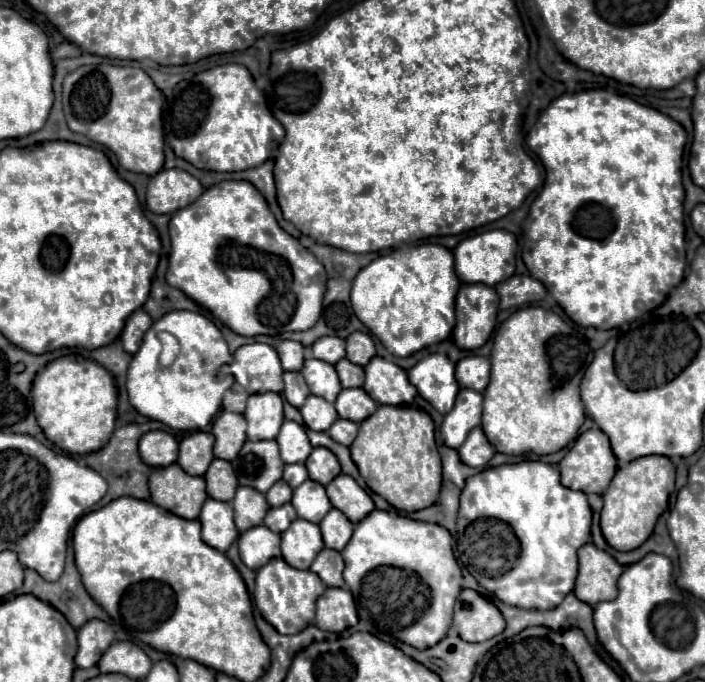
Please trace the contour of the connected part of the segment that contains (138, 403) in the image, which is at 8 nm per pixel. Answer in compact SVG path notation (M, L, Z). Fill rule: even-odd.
M171 311L151 325L143 337L141 349L133 355L127 371L127 393L129 403L145 417L165 423L179 431L199 431L211 423L215 413L221 409L223 393L233 385L233 375L217 379L223 365L233 361L229 347L217 329L217 325L193 311ZM157 331L171 331L179 339L181 351L169 367L159 367L159 339Z

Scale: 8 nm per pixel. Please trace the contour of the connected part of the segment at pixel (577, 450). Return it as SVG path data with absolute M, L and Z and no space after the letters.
M593 427L585 433L581 433L575 441L575 445L569 449L569 453L561 459L559 463L559 471L561 471L561 483L569 489L575 491L583 491L583 493L603 493L607 489L607 485L611 483L615 471L617 471L617 459L611 451L609 439L603 431L599 431L599 427Z

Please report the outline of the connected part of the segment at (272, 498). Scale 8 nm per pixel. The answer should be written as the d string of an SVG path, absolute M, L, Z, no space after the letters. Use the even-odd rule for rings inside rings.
M277 481L277 483L265 493L265 497L267 497L267 503L269 503L271 507L279 507L279 505L285 505L285 503L291 501L293 489L291 489L287 483Z

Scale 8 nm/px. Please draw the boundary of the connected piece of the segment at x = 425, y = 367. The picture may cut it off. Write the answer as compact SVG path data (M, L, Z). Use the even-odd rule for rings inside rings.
M429 353L407 373L425 401L443 415L451 411L455 395L459 393L459 383L455 379L455 363L447 355Z

